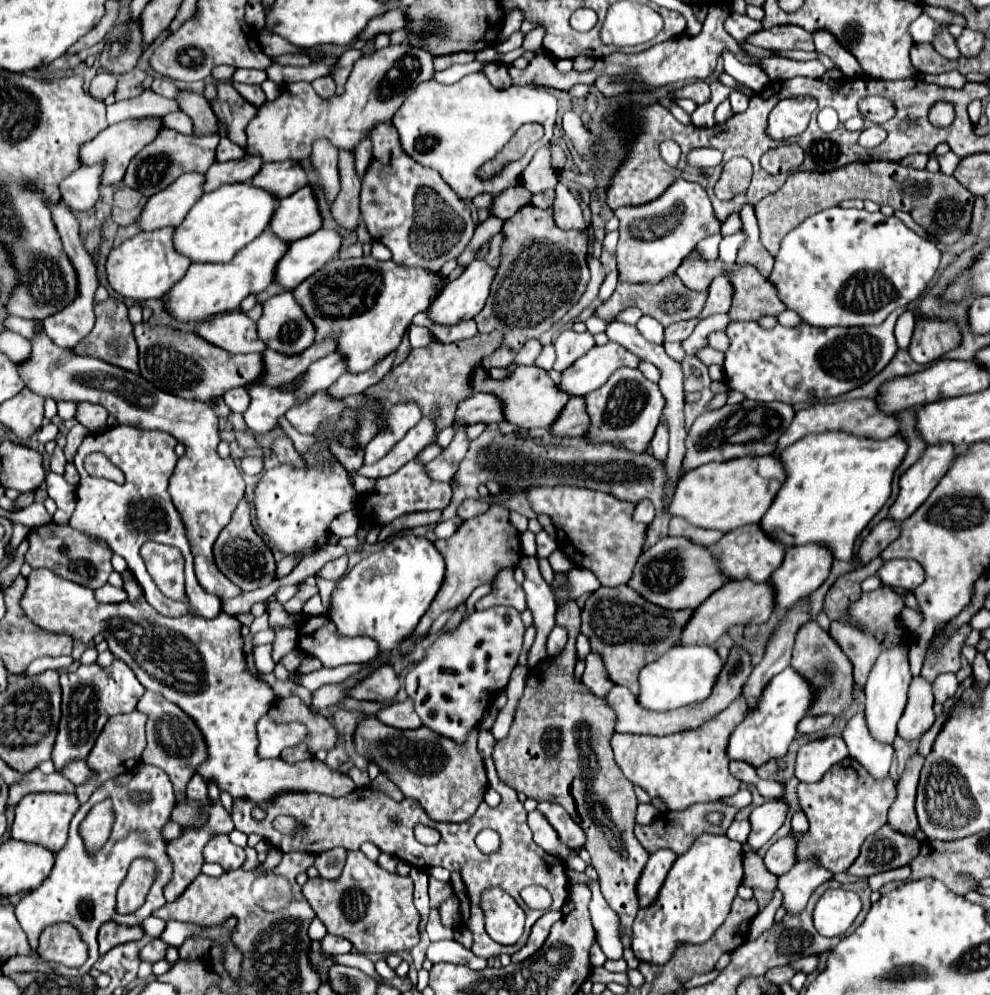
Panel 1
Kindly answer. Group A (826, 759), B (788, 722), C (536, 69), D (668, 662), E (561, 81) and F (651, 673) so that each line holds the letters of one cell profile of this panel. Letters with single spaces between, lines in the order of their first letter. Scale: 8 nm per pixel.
A
B
C E
D F

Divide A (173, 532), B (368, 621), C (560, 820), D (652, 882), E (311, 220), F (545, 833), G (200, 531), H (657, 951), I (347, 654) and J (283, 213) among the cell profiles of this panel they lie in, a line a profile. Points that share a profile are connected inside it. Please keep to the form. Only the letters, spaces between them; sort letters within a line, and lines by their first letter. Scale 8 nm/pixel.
A
B
C
D
E J
F
G
H
I

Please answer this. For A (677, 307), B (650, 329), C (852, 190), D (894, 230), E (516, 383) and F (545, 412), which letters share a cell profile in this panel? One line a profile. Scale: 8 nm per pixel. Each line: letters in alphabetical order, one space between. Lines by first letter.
A
B
C
D
E F

